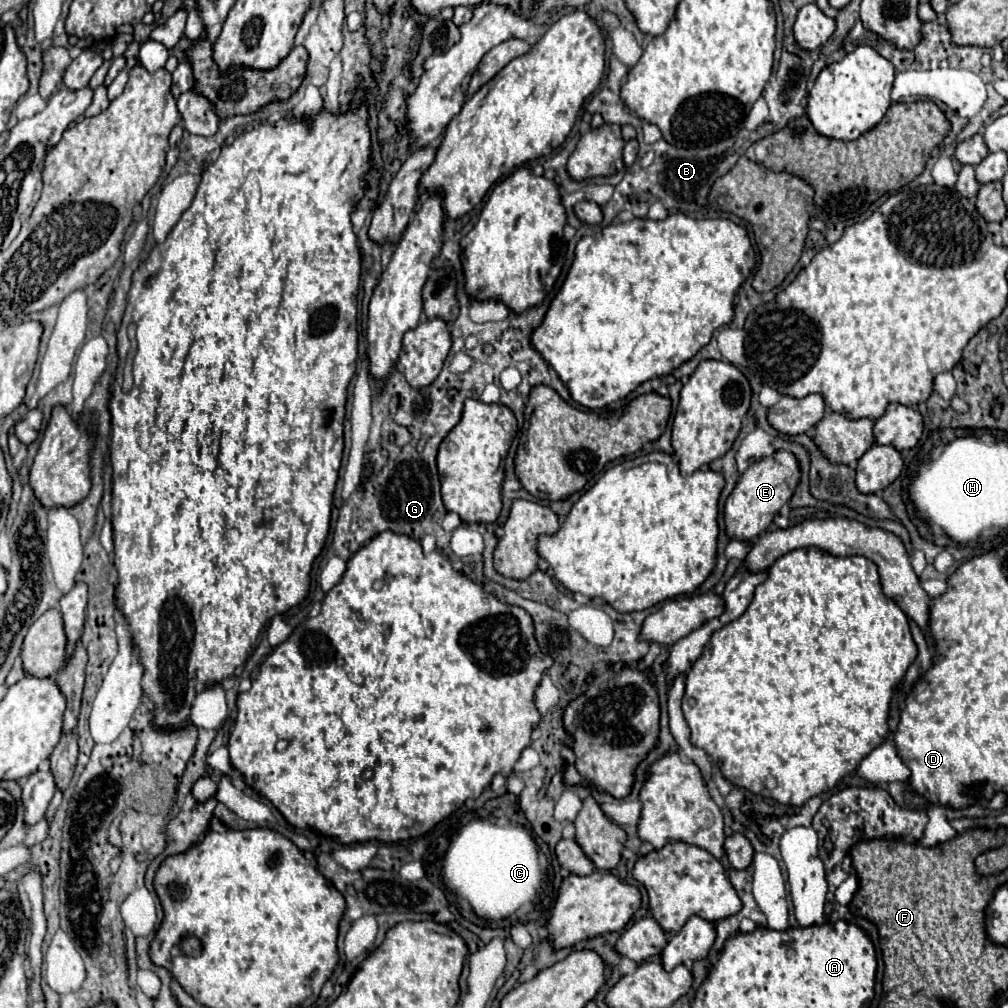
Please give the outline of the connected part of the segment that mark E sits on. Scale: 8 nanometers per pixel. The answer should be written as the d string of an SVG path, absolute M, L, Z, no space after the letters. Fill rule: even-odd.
M778 450L772 456L756 460L740 476L734 492L724 506L724 522L730 538L738 540L756 540L760 532L766 532L778 514L778 510L792 498L800 482L800 464L792 452Z

